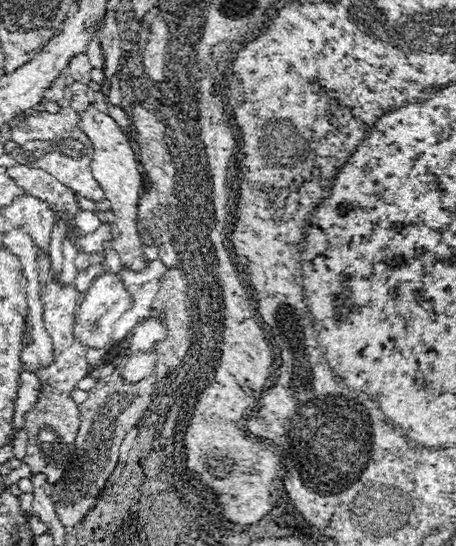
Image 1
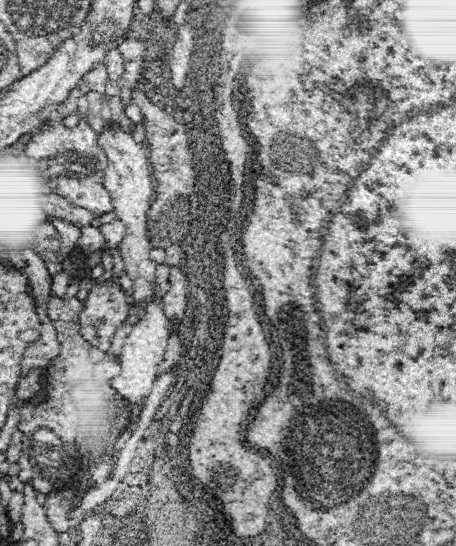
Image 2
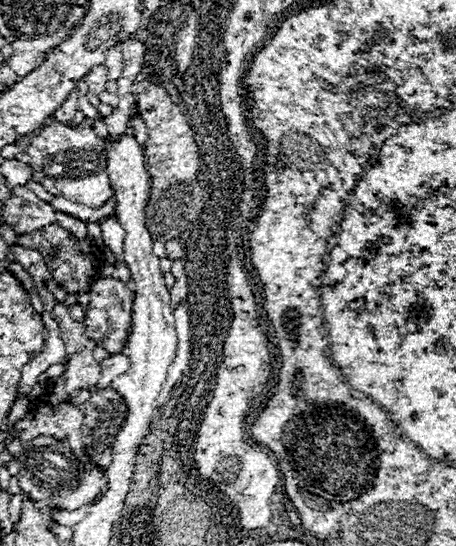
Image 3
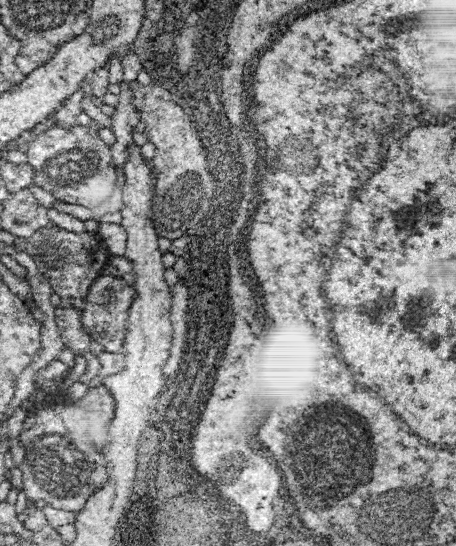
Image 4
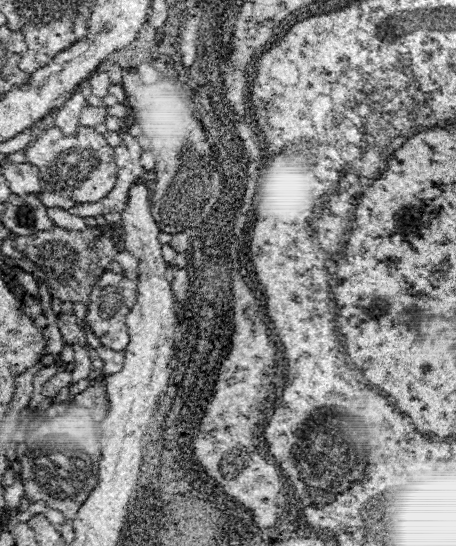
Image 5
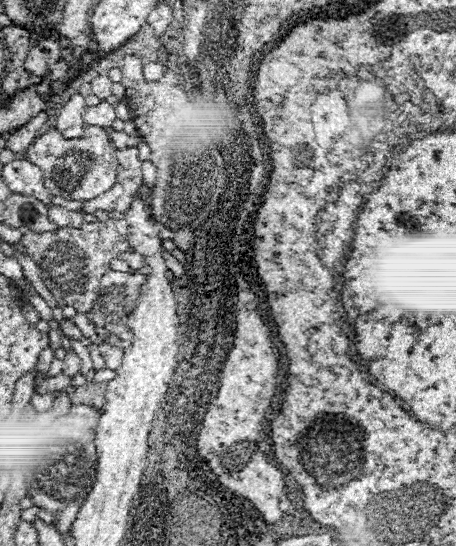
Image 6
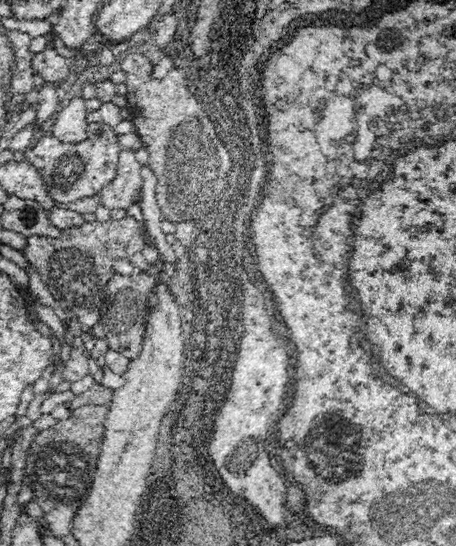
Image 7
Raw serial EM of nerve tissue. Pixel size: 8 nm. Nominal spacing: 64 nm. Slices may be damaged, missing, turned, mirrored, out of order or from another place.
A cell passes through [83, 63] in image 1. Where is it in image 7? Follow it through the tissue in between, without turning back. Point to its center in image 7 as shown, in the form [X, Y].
[106, 92]

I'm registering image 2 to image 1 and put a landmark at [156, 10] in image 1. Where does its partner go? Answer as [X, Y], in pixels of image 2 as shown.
[180, 22]

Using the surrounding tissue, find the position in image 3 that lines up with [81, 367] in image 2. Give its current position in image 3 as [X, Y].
[84, 370]

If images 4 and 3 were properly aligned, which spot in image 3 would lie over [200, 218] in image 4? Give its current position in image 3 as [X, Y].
[197, 216]

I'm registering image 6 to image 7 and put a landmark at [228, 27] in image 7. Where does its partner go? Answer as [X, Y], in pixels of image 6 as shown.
[223, 27]

